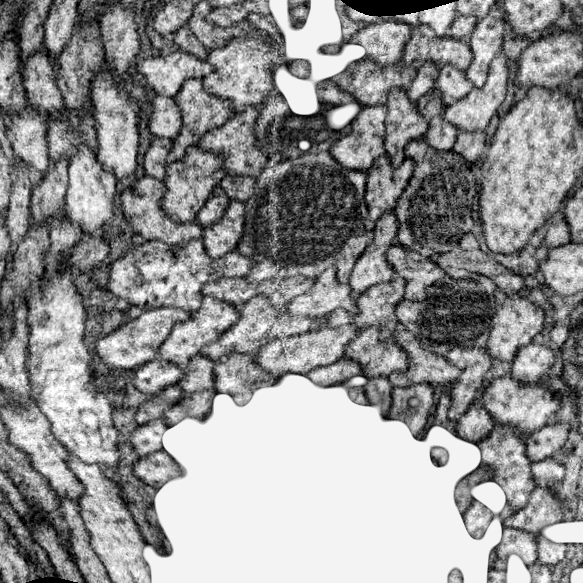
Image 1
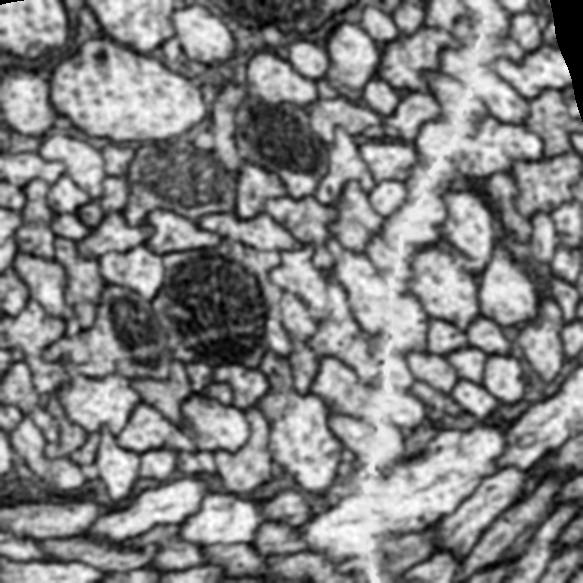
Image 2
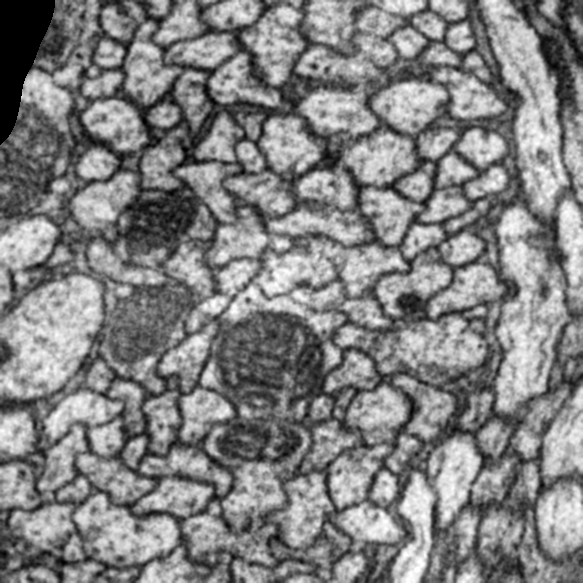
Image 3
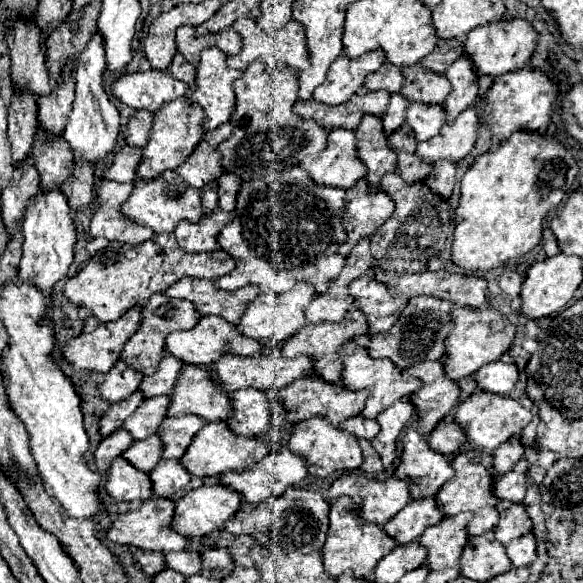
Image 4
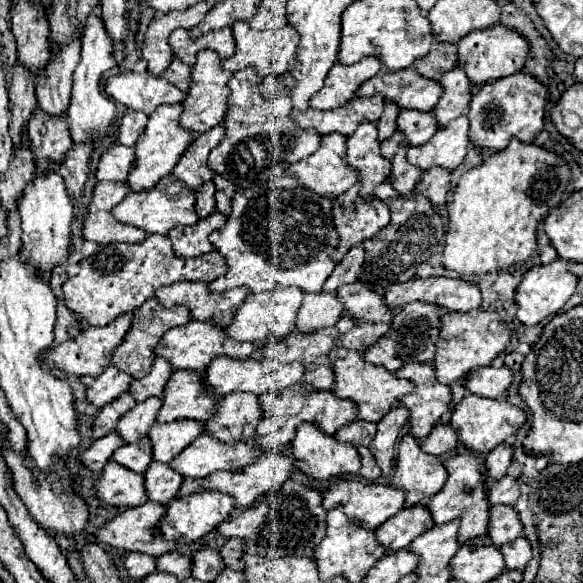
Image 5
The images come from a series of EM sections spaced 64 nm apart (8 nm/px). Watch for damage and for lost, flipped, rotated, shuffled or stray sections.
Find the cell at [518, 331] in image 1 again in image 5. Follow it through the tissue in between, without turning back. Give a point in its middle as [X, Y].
[469, 341]

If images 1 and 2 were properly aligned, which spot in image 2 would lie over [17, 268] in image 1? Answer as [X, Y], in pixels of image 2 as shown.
[331, 571]

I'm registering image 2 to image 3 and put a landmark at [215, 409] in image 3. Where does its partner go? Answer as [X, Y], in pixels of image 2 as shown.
[151, 284]

